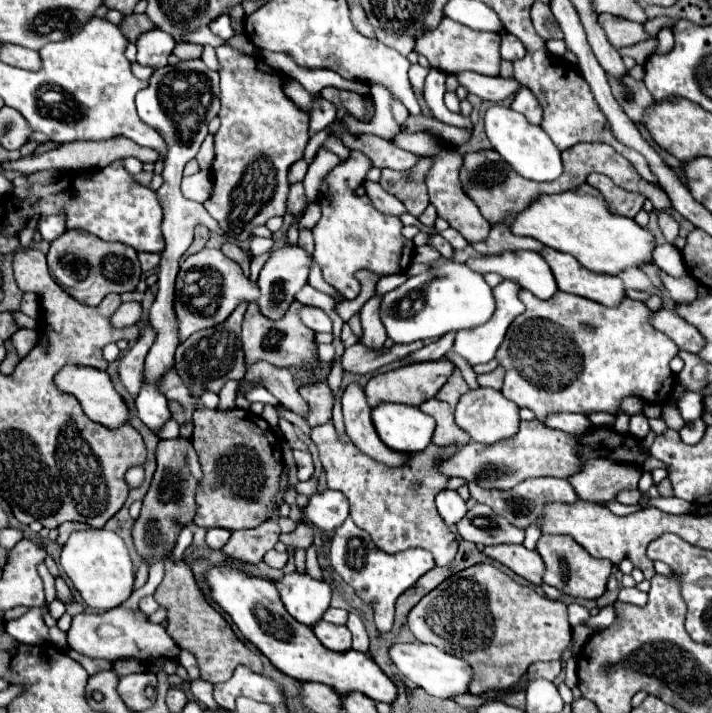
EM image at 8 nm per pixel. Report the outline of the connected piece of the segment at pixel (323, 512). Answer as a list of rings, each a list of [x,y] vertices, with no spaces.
[[[336,490],[310,496],[308,504],[302,508],[302,520],[324,532],[338,528],[344,518],[348,518],[348,500]]]

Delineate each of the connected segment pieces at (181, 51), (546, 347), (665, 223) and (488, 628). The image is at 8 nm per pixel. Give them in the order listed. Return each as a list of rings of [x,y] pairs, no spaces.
[[[176,42],[174,54],[176,54],[180,60],[200,58],[200,54],[202,54],[202,46],[198,46],[198,44],[190,44],[190,42]]]
[[[520,290],[520,300],[526,312],[512,322],[504,338],[504,346],[496,352],[496,360],[506,370],[502,394],[516,402],[520,408],[530,408],[538,420],[546,420],[550,414],[596,414],[620,410],[620,402],[628,396],[638,396],[644,402],[664,404],[670,400],[676,376],[670,370],[670,360],[678,354],[678,346],[662,332],[650,324],[650,308],[644,302],[626,298],[624,304],[616,308],[590,302],[568,292],[556,292],[548,300],[536,298],[528,290]]]
[[[658,210],[658,222],[660,222],[660,230],[664,232],[666,240],[672,244],[674,238],[678,236],[678,222],[670,214],[666,214],[662,210]]]
[[[488,562],[474,564],[444,580],[410,610],[408,626],[416,640],[436,644],[472,666],[472,694],[514,686],[532,662],[558,658],[572,634],[564,602],[550,600],[534,588],[514,582]]]

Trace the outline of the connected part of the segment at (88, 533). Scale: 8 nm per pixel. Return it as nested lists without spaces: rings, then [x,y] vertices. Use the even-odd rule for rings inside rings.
[[[92,528],[72,532],[68,544],[64,544],[60,554],[60,568],[72,580],[82,600],[92,608],[100,610],[116,608],[132,594],[132,584],[134,584],[132,562],[124,540],[116,532],[92,530]]]

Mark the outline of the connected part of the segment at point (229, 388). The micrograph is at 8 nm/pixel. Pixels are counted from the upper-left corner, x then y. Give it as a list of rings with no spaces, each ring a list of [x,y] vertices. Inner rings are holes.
[[[229,380],[221,389],[219,394],[218,410],[228,410],[235,408],[236,391],[238,387],[238,381]]]

